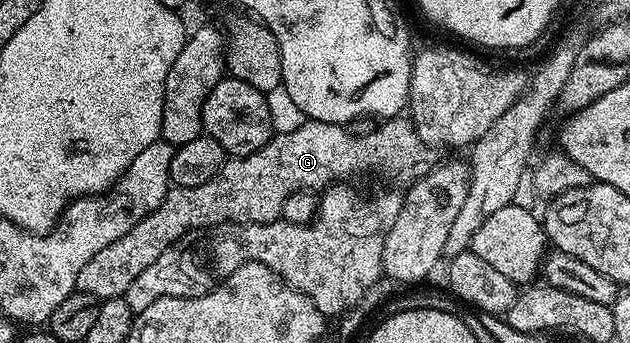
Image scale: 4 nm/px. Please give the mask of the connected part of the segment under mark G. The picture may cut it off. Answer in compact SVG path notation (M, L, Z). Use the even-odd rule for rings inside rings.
M400 114L394 118L387 118L376 132L368 136L354 136L353 133L341 124L330 124L320 120L304 119L297 130L288 132L275 132L261 150L257 150L248 156L237 156L229 158L221 166L219 173L209 182L202 186L185 186L184 188L170 187L157 210L153 210L129 234L121 234L117 242L109 242L105 250L93 254L89 263L77 274L75 283L78 291L85 294L93 294L100 302L112 300L115 296L126 297L129 286L137 279L137 274L142 274L148 266L153 266L165 250L176 247L179 239L186 234L190 228L206 230L214 224L271 224L274 220L280 219L285 206L285 198L294 192L306 192L308 190L326 190L332 184L350 181L350 176L358 172L380 172L387 180L396 180L399 186L407 186L419 180L425 173L431 171L437 163L436 149L426 144L417 134L413 122L406 115Z

